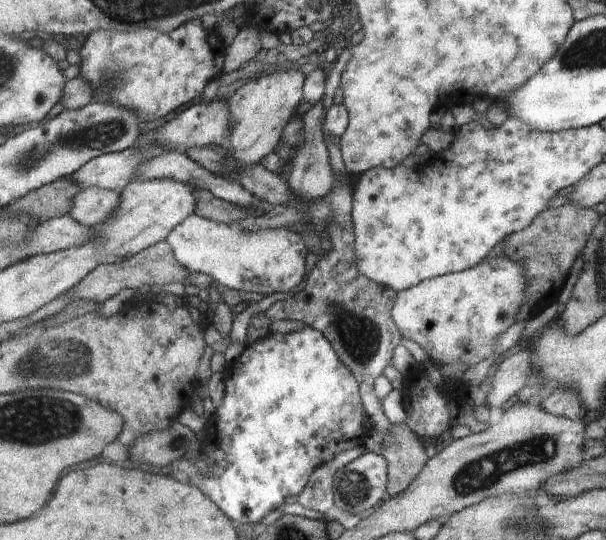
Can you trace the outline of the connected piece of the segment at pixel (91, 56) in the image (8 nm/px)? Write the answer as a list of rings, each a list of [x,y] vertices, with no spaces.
[[[199,19],[187,21],[170,33],[154,28],[144,28],[128,33],[98,29],[96,33],[90,35],[88,43],[82,48],[82,63],[79,66],[82,75],[93,83],[96,99],[128,108],[139,114],[142,122],[160,121],[160,117],[196,99],[204,91],[206,83],[222,71],[222,57],[220,57],[220,65],[216,67],[218,57],[214,55],[214,49],[208,45],[206,35],[208,33]]]

